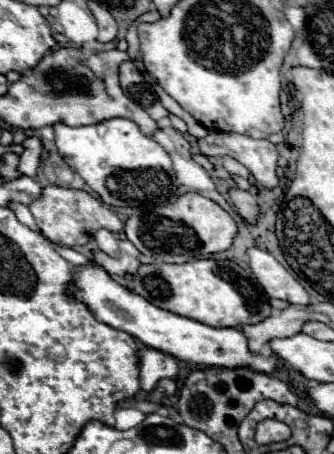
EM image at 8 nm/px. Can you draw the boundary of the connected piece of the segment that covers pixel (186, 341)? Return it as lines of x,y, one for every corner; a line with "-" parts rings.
77,266
75,282
77,282
75,290
77,298
95,312
97,320
117,330
125,330
133,338
141,340
145,346
171,354
177,360
203,366
217,366
217,368
249,368
263,374
273,374
283,366
283,360
275,354
269,356
251,354
251,350
247,350
247,338
239,328
213,328
197,320
157,308
139,294
129,292
127,288
111,280
101,266

